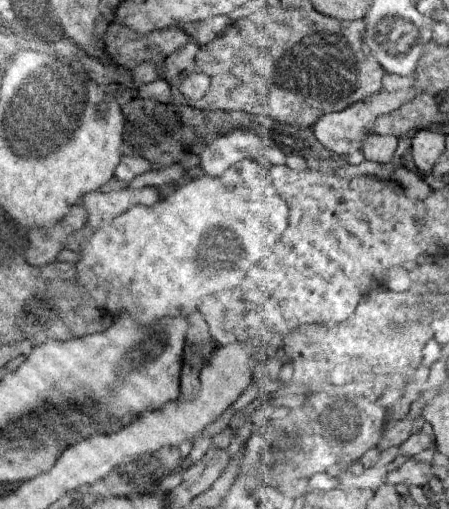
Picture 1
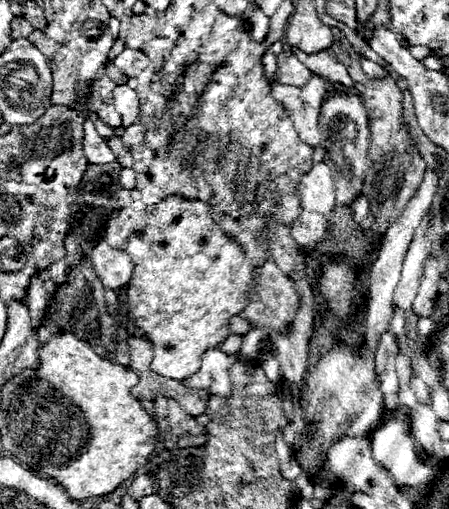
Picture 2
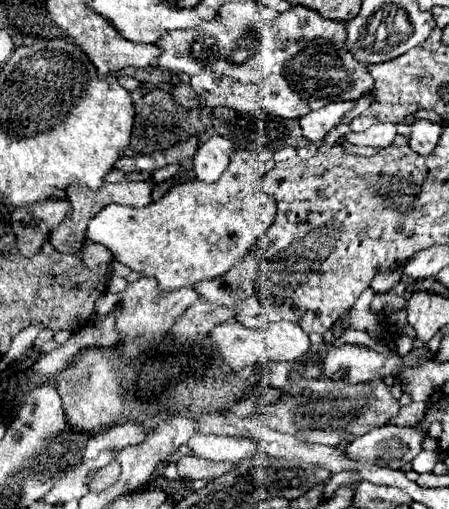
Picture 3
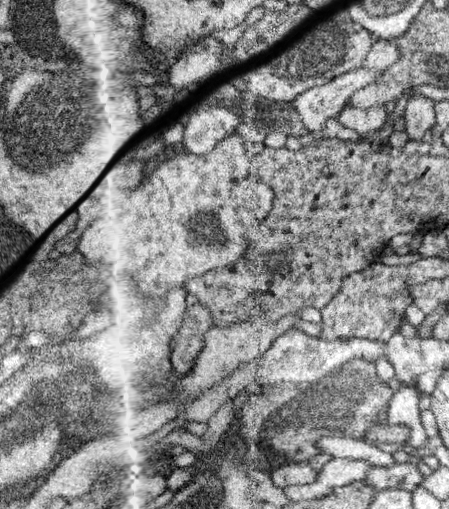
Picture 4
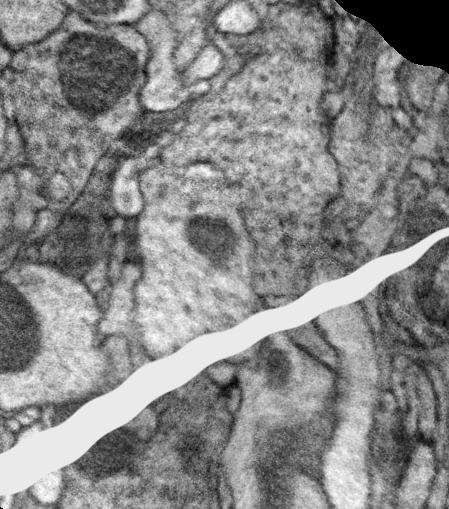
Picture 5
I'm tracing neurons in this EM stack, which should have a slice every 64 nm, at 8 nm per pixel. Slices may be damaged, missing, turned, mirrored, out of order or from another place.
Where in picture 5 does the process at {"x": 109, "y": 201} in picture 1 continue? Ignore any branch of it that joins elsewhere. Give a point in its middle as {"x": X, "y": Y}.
{"x": 118, "y": 319}

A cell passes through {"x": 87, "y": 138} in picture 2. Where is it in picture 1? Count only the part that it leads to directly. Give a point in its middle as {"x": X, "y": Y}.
{"x": 343, "y": 133}

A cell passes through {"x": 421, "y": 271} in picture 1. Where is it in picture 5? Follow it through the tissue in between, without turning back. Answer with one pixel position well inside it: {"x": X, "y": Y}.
{"x": 342, "y": 67}

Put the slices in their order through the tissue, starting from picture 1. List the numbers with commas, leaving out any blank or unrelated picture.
1, 5, 4, 3, 2

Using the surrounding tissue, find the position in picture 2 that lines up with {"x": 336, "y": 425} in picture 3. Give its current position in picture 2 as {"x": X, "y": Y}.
{"x": 406, "y": 151}

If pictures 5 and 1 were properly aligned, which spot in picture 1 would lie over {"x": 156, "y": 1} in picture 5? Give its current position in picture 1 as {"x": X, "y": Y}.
{"x": 417, "y": 78}

